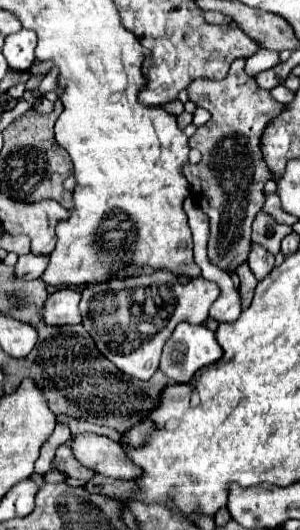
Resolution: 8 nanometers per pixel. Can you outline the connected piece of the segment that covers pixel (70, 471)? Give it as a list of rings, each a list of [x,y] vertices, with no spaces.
[[[64,444],[64,446],[60,446],[60,448],[56,450],[56,464],[58,464],[58,470],[62,470],[64,474],[68,474],[70,478],[90,480],[90,476],[96,474],[94,470],[82,466],[82,464],[76,460],[76,456],[74,456],[74,452],[72,452],[72,448],[70,448],[68,444]]]

